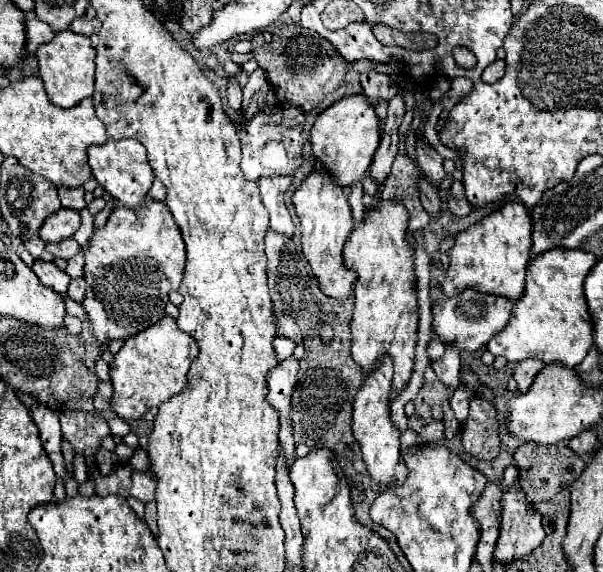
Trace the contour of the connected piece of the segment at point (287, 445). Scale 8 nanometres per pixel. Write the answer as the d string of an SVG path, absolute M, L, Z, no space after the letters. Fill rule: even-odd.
M294 356L282 360L276 368L268 372L268 402L280 414L280 450L286 454L288 464L296 460L294 442L292 442L292 426L290 426L290 396L296 386L298 360Z

